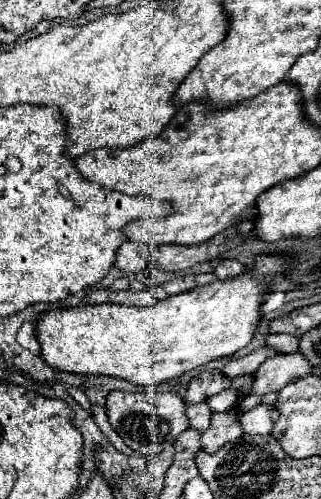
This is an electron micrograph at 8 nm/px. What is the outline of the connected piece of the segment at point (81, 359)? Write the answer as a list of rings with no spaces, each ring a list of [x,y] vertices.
[[[258,255],[256,267],[252,273],[230,281],[214,281],[204,287],[168,297],[158,301],[154,307],[130,307],[130,305],[84,305],[70,309],[46,311],[36,321],[36,341],[40,345],[42,359],[60,371],[78,373],[78,375],[110,375],[120,377],[142,387],[156,387],[170,379],[184,375],[186,371],[206,365],[220,357],[230,357],[238,349],[246,347],[254,329],[260,323],[260,299],[266,293],[268,285],[260,283],[264,275],[282,273],[288,267],[288,259],[276,255]]]

